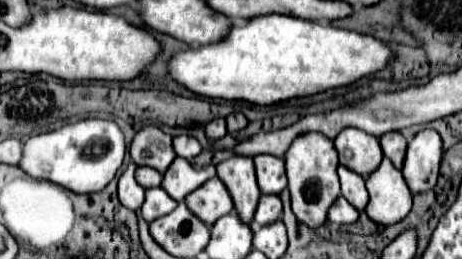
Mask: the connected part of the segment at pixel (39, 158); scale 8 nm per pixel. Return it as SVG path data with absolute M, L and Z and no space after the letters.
M86 118L64 124L56 130L30 136L24 144L22 170L32 178L44 178L56 182L76 194L90 194L102 190L118 172L124 162L126 140L120 126L114 120Z

